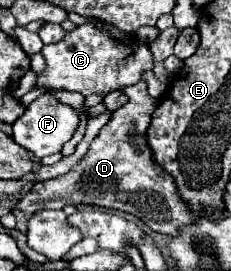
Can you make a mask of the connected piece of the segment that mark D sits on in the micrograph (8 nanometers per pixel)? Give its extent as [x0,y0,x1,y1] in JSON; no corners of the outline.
[18,80,196,236]

